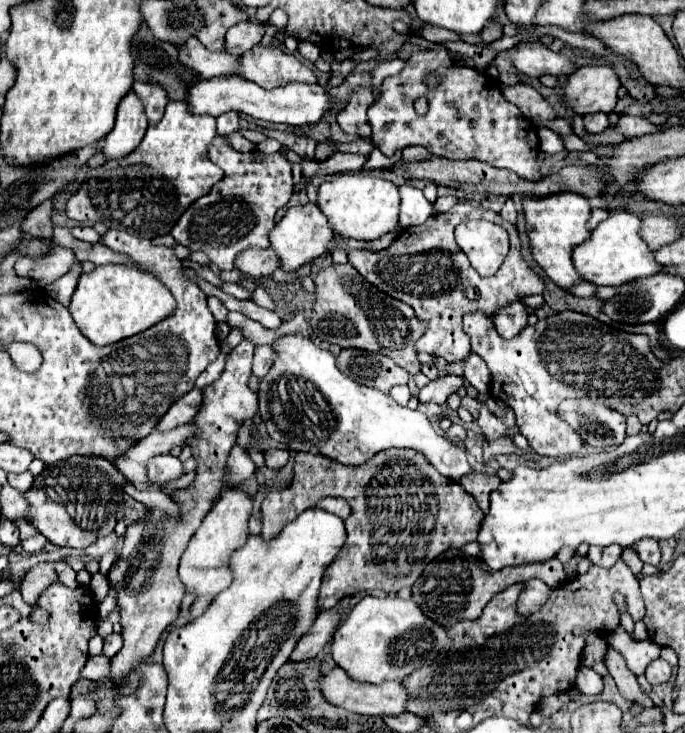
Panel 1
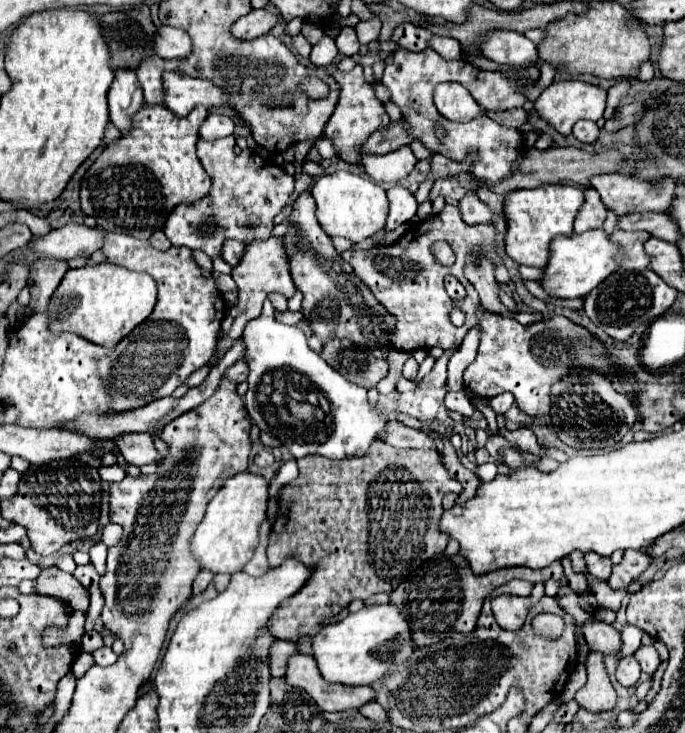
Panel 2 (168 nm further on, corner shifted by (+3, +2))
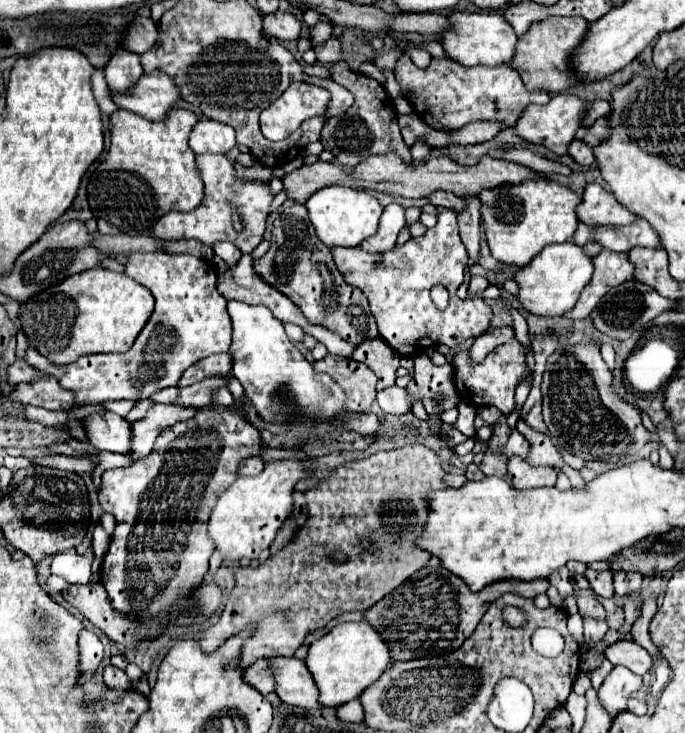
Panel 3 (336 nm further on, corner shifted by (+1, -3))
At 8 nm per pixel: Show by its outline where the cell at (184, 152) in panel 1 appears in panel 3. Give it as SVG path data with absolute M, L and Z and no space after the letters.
M176 107L176 111L170 111L170 115L164 121L148 121L126 109L118 109L112 113L110 149L104 161L94 171L88 185L88 203L94 213L94 219L98 221L100 233L148 235L162 215L170 211L192 211L202 203L204 181L200 179L200 171L196 167L196 153L190 151L190 145L188 145L188 139L196 121L198 117L192 111L182 107Z

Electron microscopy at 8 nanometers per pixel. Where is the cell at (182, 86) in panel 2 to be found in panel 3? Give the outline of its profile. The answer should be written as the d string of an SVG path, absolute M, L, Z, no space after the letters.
M162 71L142 75L132 91L126 95L110 93L110 97L120 109L128 109L150 121L164 121L172 107L182 101L180 87L176 87L176 83Z

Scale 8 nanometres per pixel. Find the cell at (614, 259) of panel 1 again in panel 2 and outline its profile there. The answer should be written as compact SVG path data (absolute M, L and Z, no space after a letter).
M588 230L584 234L572 236L556 236L550 242L550 256L548 264L542 270L540 284L548 296L554 298L584 298L594 290L600 282L604 282L616 268L614 256L620 252L618 244L610 242L604 230Z

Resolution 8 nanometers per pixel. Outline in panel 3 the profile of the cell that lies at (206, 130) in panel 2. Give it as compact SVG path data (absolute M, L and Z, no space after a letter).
M200 119L190 135L190 147L194 153L228 153L236 145L234 129L220 121Z

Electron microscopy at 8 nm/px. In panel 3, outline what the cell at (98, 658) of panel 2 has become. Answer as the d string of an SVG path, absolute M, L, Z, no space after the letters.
M106 665L102 669L102 677L104 677L104 683L108 687L128 687L128 683L130 683L126 673L114 665Z

